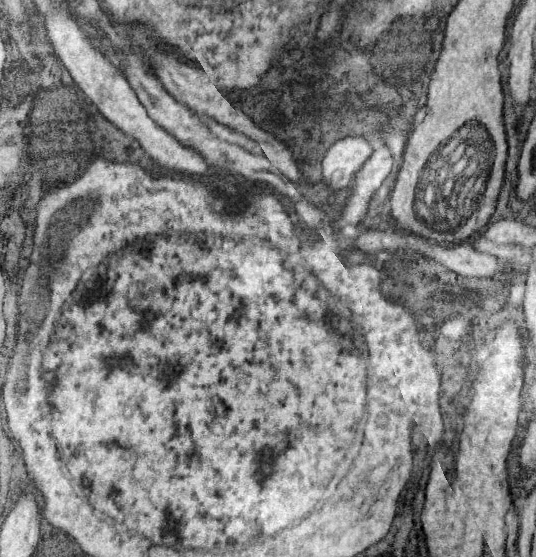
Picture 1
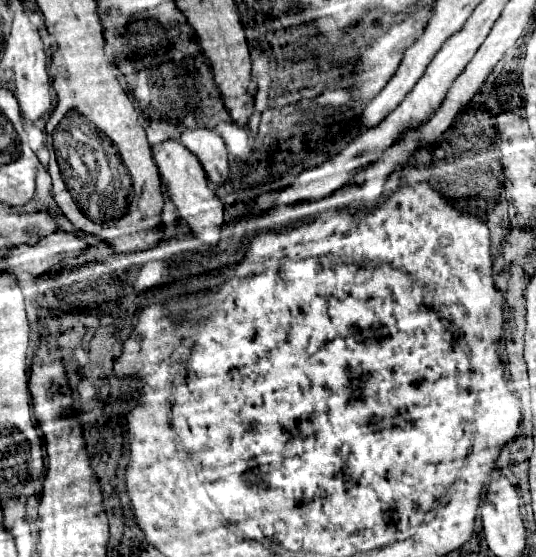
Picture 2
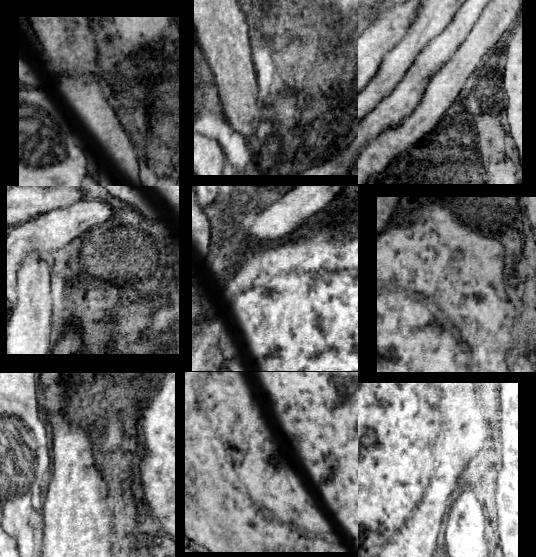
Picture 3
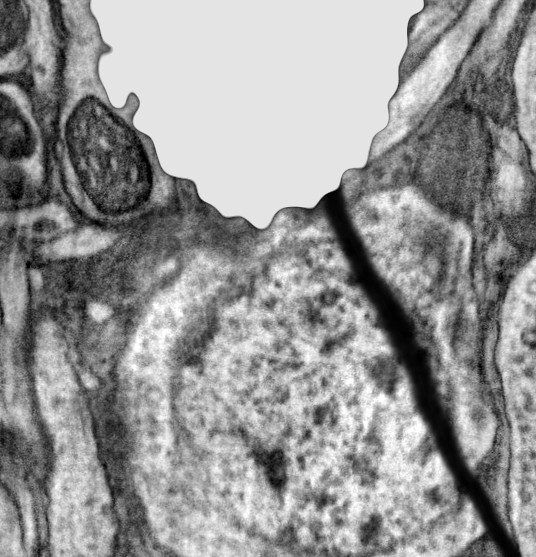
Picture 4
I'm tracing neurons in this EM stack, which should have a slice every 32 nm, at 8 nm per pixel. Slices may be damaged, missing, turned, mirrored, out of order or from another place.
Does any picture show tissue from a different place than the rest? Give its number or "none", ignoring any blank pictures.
none

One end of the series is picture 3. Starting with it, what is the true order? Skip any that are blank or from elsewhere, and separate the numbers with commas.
3, 2, 4, 1

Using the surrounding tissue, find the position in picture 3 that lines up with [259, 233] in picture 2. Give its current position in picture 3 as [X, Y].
[247, 248]

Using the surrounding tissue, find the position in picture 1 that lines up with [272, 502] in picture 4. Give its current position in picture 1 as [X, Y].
[269, 495]

